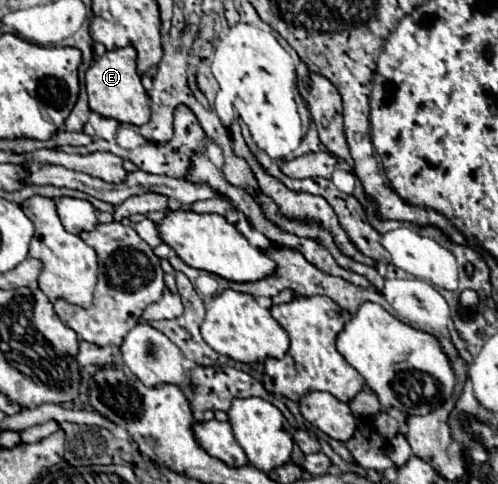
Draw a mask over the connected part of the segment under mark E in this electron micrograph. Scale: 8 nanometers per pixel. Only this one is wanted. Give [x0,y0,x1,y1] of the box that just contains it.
[85,48,149,126]

